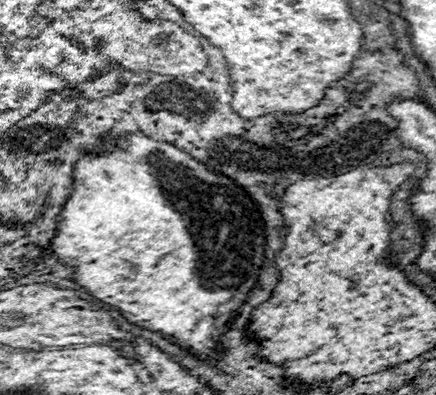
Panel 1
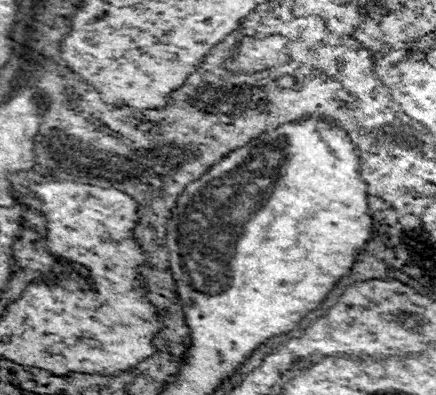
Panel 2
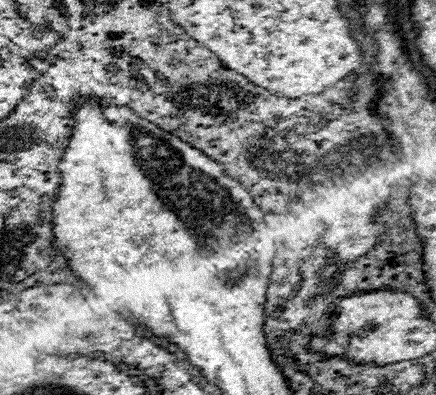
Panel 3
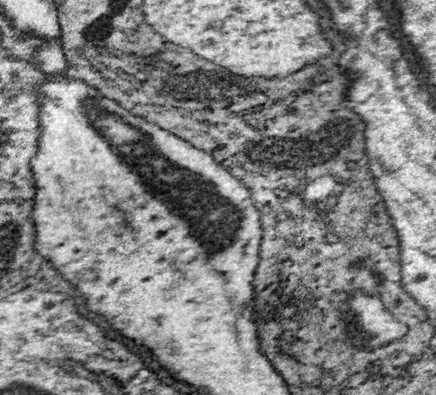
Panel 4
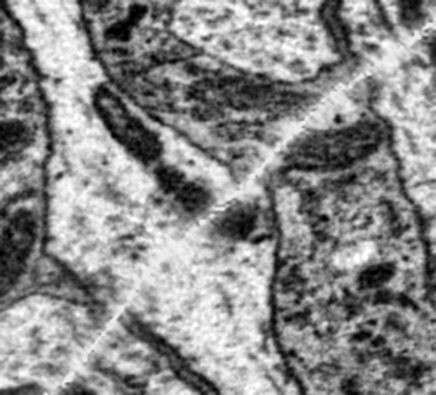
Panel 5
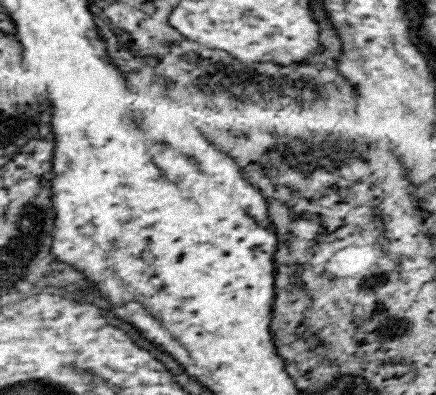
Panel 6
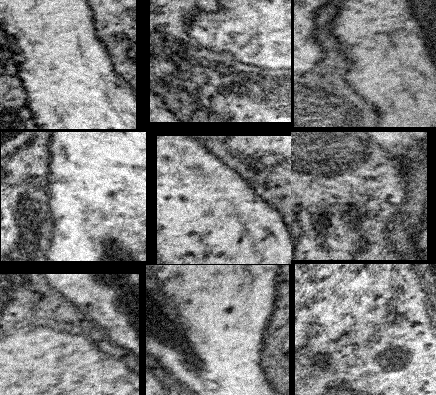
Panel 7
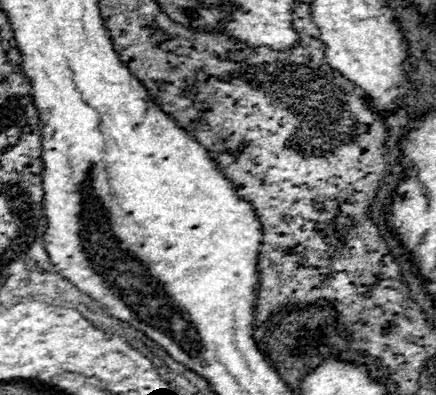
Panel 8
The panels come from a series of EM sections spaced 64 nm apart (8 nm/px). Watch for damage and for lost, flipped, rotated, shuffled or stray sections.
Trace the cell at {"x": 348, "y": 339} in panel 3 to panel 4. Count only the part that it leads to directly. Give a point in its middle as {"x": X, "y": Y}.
{"x": 375, "y": 321}

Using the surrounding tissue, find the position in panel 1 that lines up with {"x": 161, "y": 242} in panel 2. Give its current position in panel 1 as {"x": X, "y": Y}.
{"x": 273, "y": 236}

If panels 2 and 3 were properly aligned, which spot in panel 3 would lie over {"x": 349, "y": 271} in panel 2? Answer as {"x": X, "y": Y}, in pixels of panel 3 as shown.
{"x": 81, "y": 274}

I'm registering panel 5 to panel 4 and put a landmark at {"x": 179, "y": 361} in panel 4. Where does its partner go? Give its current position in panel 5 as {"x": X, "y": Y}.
{"x": 204, "y": 360}

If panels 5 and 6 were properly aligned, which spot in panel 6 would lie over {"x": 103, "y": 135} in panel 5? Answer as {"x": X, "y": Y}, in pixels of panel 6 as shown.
{"x": 115, "y": 130}

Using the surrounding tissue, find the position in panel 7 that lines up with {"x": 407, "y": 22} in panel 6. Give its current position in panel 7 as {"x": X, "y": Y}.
{"x": 426, "y": 39}

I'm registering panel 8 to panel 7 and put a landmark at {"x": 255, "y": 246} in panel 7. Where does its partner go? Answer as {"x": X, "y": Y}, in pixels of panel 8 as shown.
{"x": 225, "y": 230}

